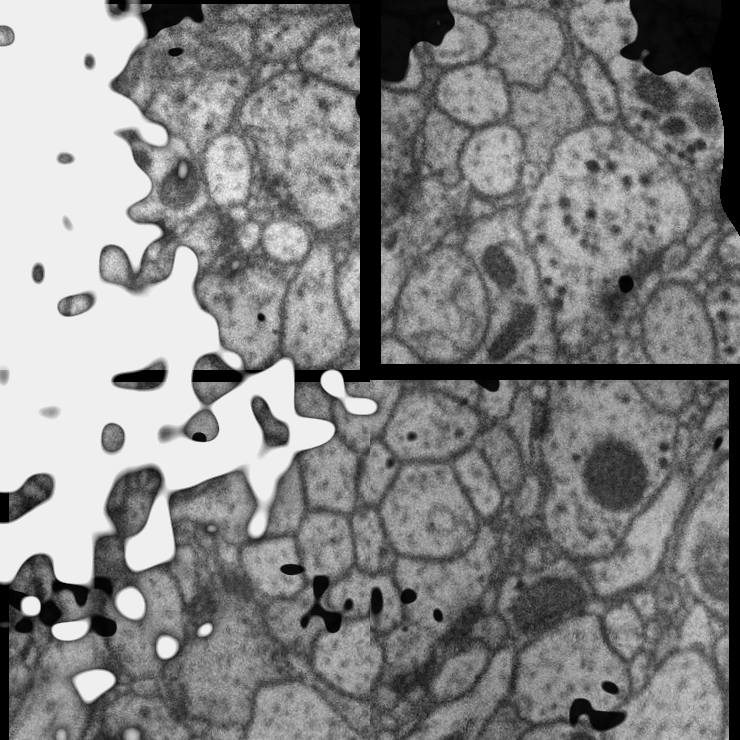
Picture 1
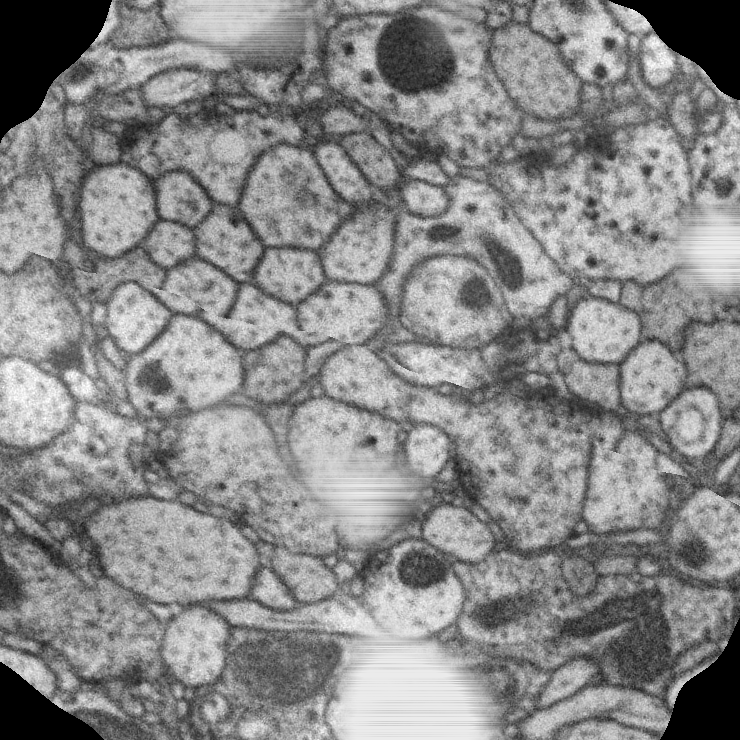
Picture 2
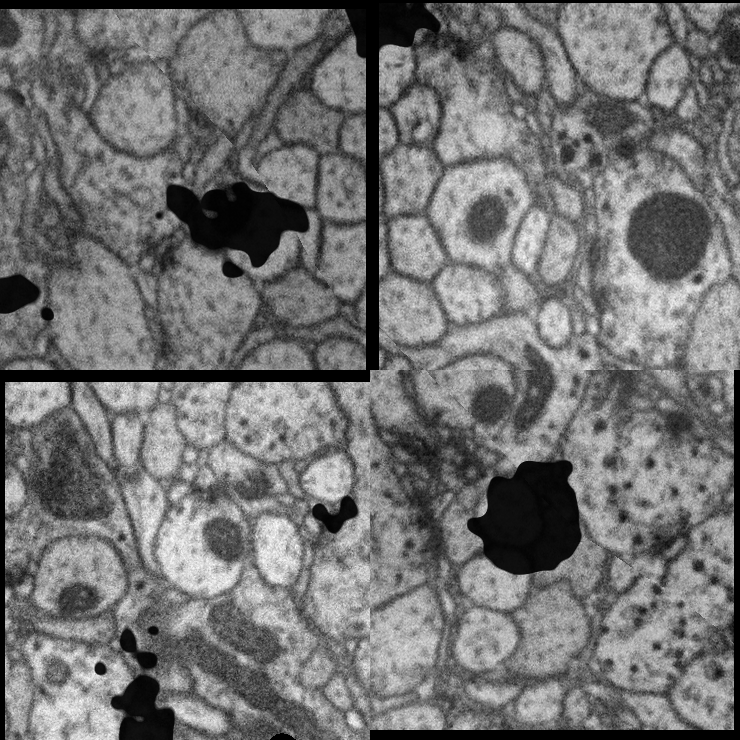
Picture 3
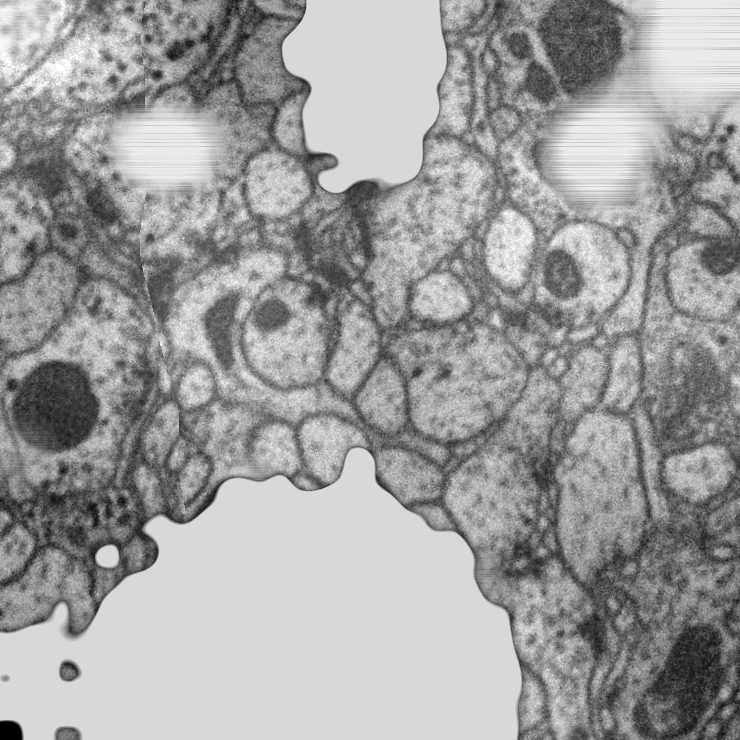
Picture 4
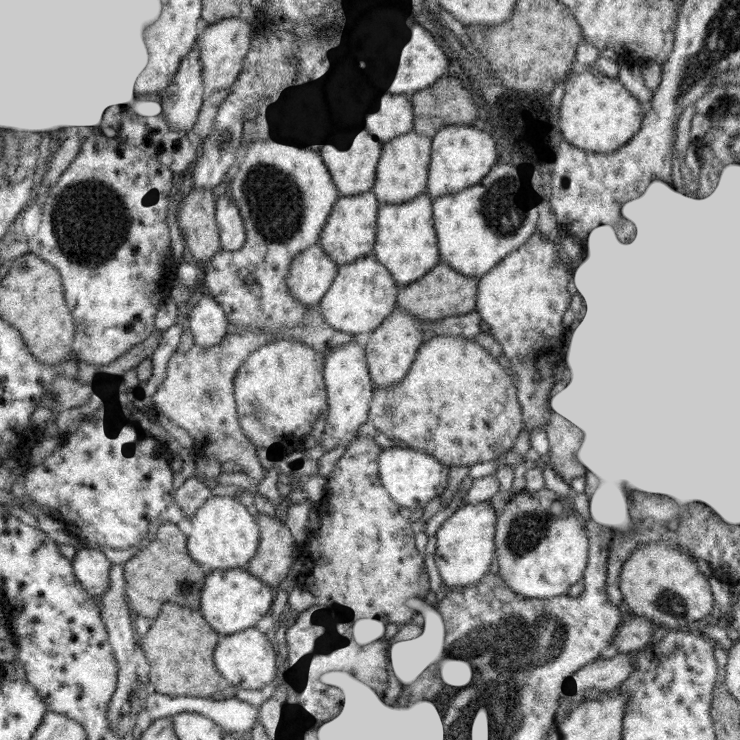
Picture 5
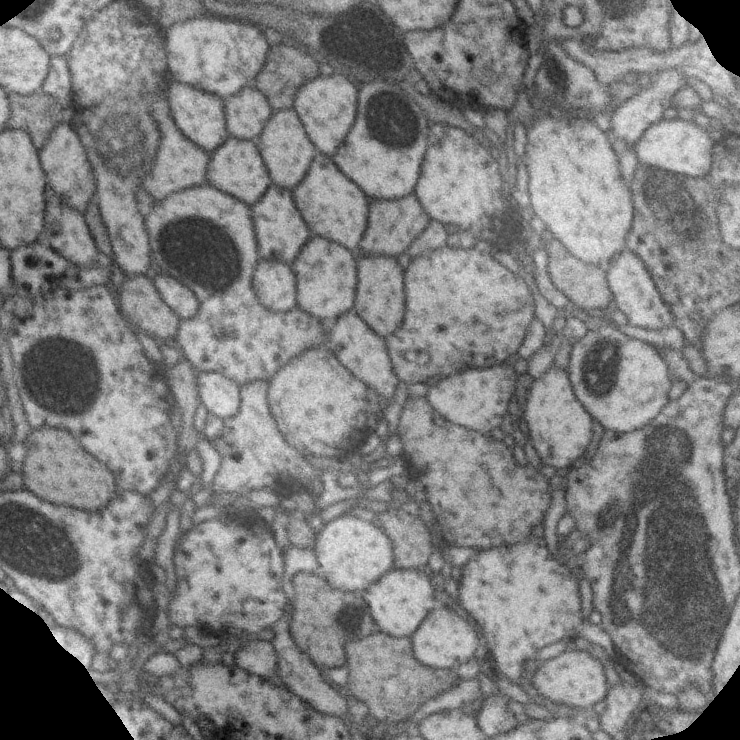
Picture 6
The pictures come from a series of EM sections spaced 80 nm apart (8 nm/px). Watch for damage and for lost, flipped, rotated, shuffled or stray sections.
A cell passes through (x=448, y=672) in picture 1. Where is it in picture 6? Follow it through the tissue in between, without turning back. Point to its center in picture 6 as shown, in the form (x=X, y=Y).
(x=68, y=172)

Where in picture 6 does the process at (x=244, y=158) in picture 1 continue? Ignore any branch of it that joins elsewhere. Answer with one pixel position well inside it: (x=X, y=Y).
(x=561, y=427)

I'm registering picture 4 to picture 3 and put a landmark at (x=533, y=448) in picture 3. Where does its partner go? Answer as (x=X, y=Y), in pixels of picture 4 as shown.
(x=240, y=260)

